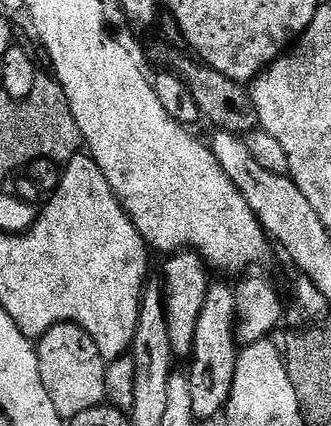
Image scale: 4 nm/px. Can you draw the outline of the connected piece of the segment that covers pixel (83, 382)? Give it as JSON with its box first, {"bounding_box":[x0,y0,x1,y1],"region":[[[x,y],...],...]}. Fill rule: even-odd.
{"bounding_box":[35,321,107,409],"region":[[[58,321],[45,328],[35,343],[37,361],[47,363],[47,373],[39,371],[39,377],[58,409],[80,409],[97,405],[107,395],[107,365],[101,361],[99,344],[80,325],[68,321]],[[61,355],[61,357],[45,357]]]}

